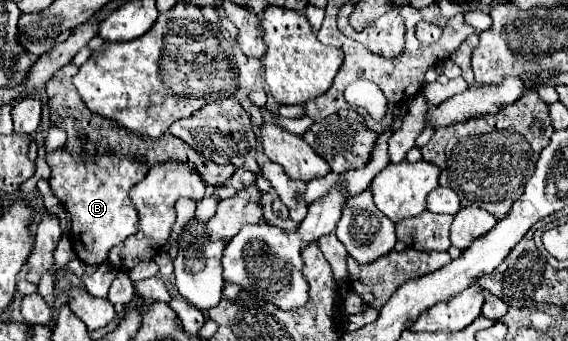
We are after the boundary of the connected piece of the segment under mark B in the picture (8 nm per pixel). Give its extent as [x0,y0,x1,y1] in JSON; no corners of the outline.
[46,146,148,264]

